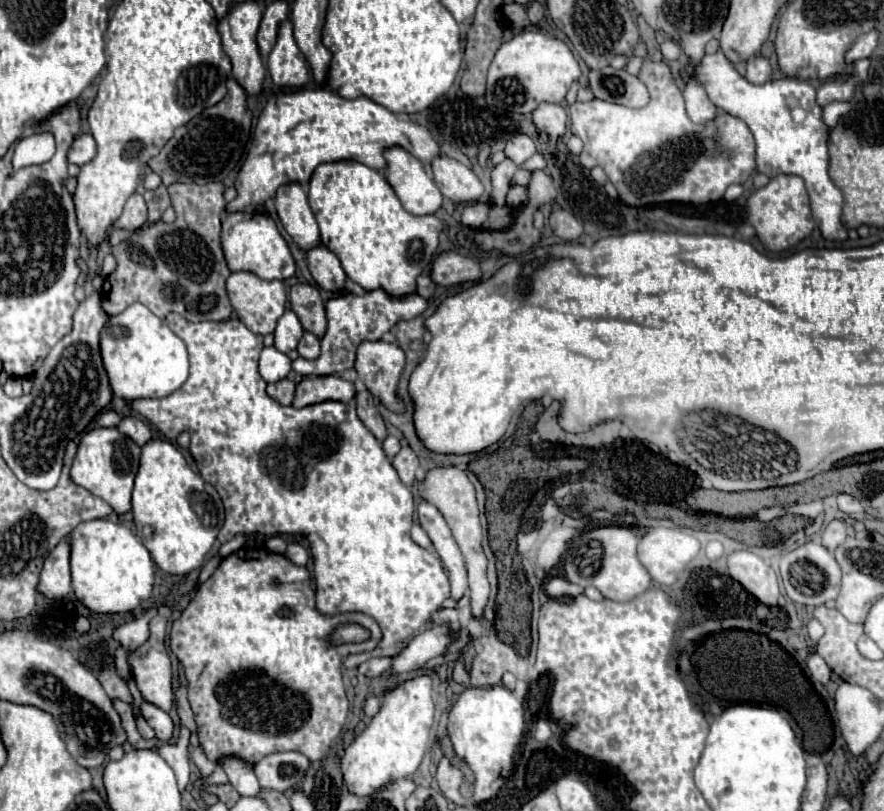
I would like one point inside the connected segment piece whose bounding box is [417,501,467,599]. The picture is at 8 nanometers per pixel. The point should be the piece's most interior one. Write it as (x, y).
(431, 520)

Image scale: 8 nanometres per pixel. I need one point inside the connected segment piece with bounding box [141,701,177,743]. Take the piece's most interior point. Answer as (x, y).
(160, 721)

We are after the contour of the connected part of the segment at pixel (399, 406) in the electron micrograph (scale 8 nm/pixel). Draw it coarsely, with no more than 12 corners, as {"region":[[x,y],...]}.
{"region":[[385,341],[357,349],[359,381],[387,409],[405,413],[397,395],[405,353]]}

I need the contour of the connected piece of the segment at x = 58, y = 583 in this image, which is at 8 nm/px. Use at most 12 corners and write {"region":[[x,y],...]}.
{"region":[[71,545],[45,559],[37,591],[59,599],[71,591]]}

